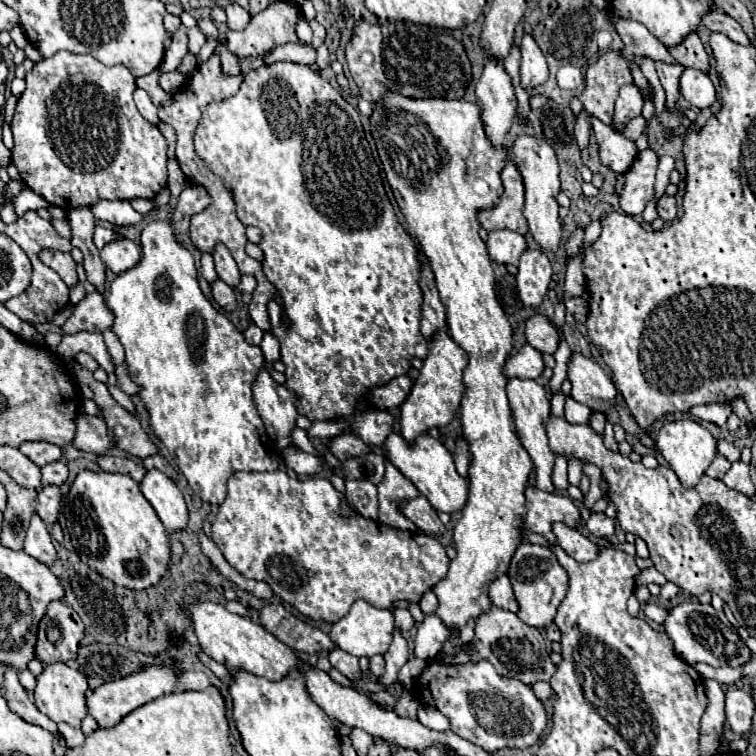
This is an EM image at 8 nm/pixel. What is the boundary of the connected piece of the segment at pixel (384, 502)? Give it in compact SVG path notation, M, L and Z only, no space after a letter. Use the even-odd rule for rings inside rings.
M386 459L386 473L384 479L378 483L378 523L404 529L404 531L416 531L416 525L400 513L400 503L418 497L418 489L410 479L406 479L388 459Z

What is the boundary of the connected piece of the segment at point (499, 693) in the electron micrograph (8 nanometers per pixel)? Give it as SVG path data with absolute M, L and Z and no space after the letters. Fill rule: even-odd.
M432 661L416 683L416 697L430 707L436 707L450 719L450 729L494 753L498 749L528 749L538 743L546 729L546 709L534 695L532 687L496 673L488 661L474 665L446 665Z

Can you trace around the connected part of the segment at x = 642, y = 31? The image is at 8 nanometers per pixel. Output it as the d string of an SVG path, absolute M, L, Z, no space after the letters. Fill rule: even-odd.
M616 19L616 31L624 41L624 51L634 57L650 57L652 61L676 63L668 49L642 25L628 19Z

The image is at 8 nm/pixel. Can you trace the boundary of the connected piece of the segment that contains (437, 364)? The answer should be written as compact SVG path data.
M438 331L430 343L430 353L424 359L420 377L414 381L414 387L412 387L408 399L400 407L400 411L402 411L400 433L408 445L412 445L416 441L416 437L426 433L430 427L448 425L454 419L454 415L460 409L460 401L464 397L462 371L466 369L466 365L468 365L466 351L462 347L458 347L448 333Z

